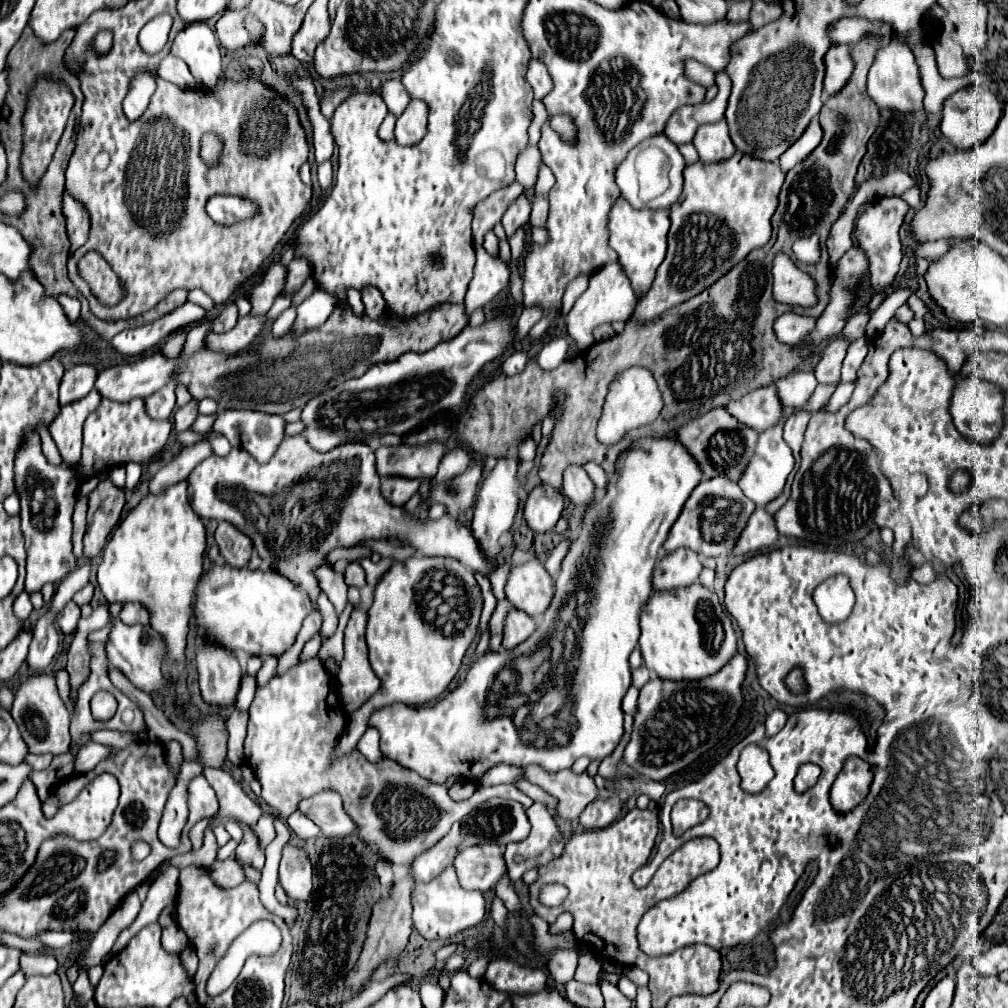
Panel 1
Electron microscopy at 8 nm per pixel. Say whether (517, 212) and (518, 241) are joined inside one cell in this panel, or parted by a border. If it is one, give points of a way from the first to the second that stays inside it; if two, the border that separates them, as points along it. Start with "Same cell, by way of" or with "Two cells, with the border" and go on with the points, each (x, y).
Two cells, with the border (509, 240), (514, 236), (514, 233), (518, 231), (518, 229), (520, 229), (520, 227), (527, 226)

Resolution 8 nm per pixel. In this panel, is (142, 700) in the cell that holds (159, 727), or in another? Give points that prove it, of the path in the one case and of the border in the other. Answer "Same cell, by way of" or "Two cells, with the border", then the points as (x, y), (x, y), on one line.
Same cell, by way of (149, 714)

